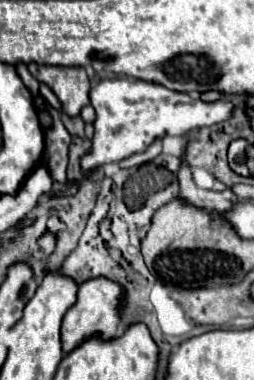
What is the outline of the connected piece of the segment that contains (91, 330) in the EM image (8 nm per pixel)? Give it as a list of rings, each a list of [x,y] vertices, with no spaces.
[[[98,277],[94,281],[86,281],[78,289],[76,303],[66,311],[62,319],[62,351],[72,353],[76,347],[80,347],[86,339],[98,335],[106,341],[114,339],[120,325],[120,313],[118,313],[118,301],[122,301],[122,287],[118,283],[108,281],[106,277]]]

